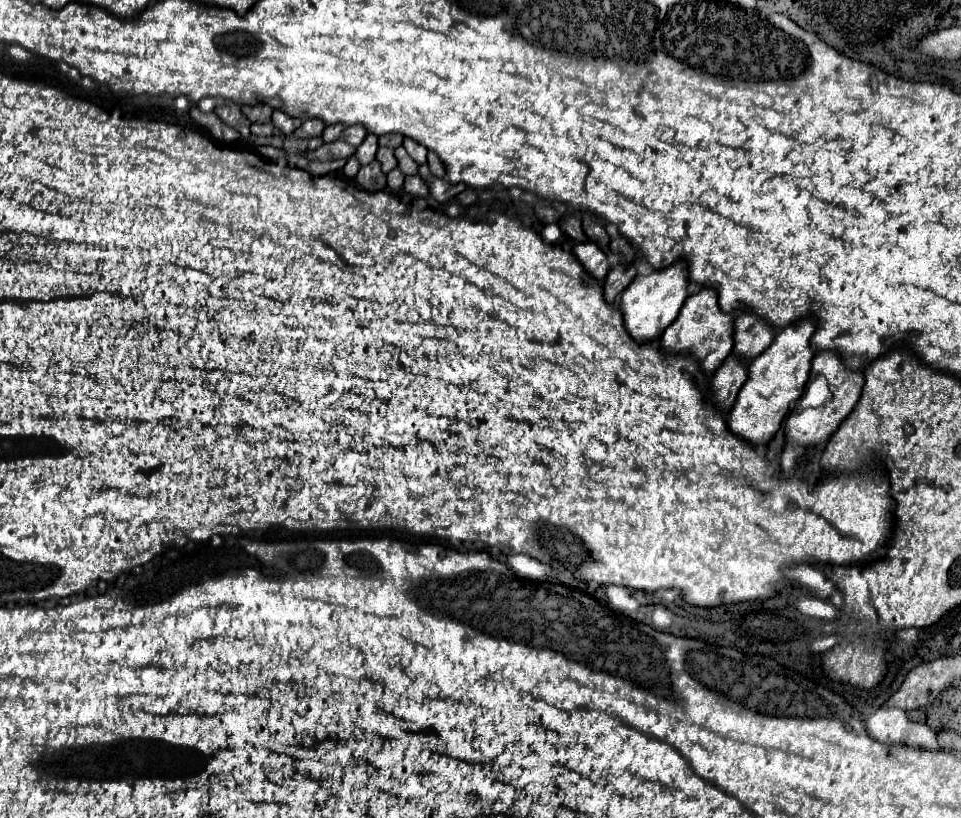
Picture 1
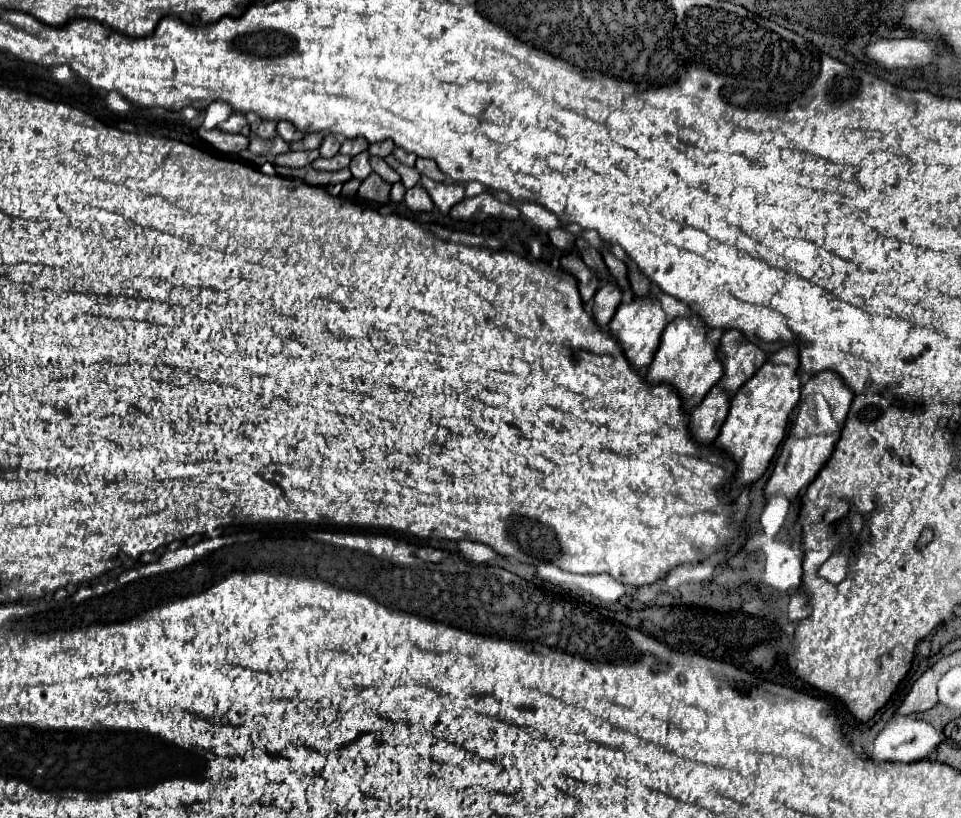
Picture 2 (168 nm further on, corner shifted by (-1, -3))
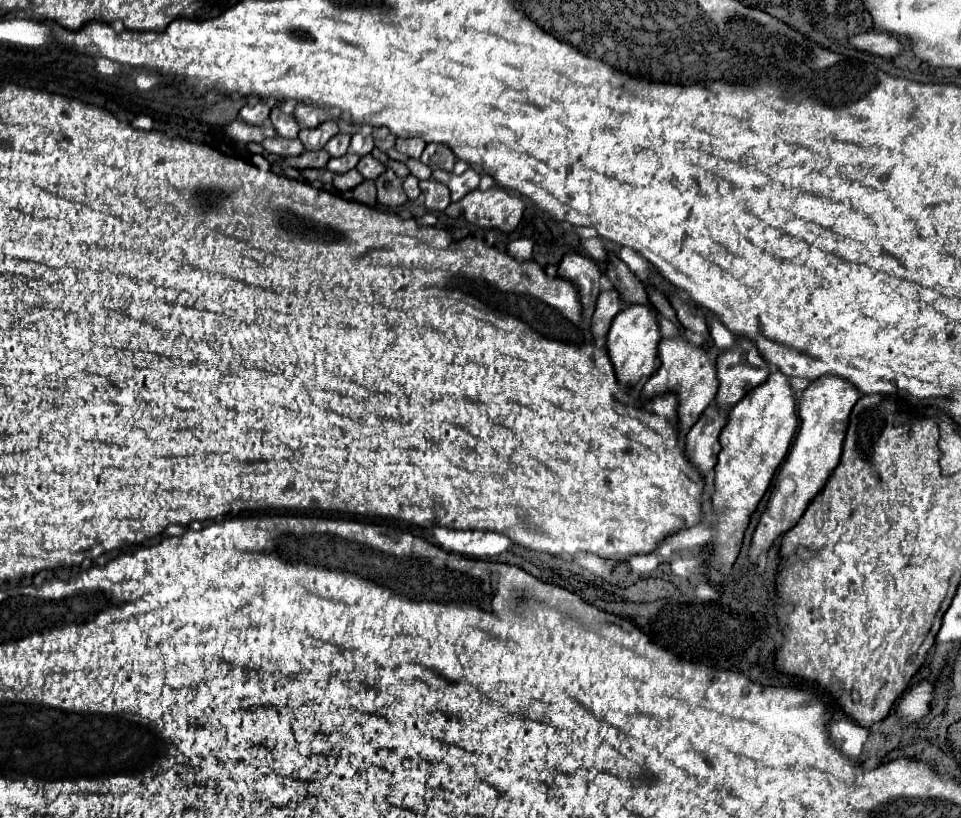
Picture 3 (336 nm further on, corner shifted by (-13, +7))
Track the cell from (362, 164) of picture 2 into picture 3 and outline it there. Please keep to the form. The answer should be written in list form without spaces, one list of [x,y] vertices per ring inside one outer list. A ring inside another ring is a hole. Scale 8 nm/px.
[[[364,155],[362,159],[360,159],[360,163],[358,163],[358,167],[356,167],[360,173],[362,173],[362,177],[364,179],[376,179],[380,173],[384,173],[384,165],[380,163],[380,161],[376,161],[372,155]]]

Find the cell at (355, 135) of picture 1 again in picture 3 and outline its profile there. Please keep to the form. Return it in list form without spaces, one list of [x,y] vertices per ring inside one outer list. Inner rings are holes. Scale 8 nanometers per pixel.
[[[360,133],[352,135],[350,151],[354,151],[354,153],[356,153],[356,155],[360,155],[360,157],[364,157],[364,155],[368,155],[372,149],[374,149],[372,137],[364,137],[364,135],[360,135]]]

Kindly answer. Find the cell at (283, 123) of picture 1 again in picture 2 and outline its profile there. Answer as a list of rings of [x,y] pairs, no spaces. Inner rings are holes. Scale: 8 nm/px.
[[[278,123],[278,135],[284,139],[284,141],[298,141],[304,137],[302,131],[296,131],[296,127],[292,127],[292,123]]]

